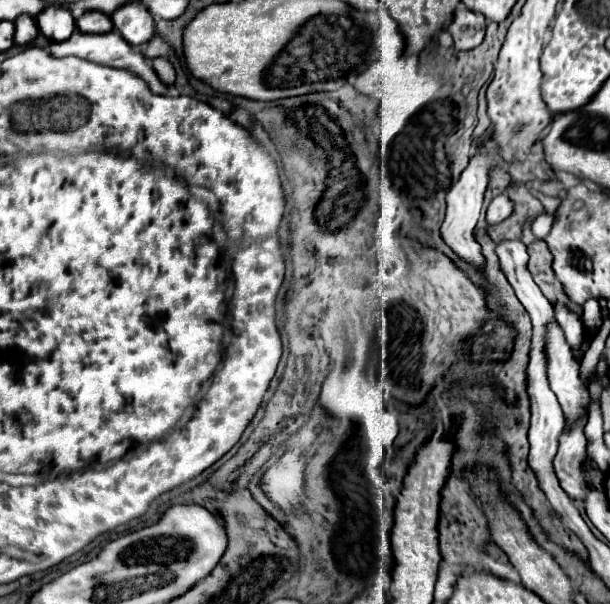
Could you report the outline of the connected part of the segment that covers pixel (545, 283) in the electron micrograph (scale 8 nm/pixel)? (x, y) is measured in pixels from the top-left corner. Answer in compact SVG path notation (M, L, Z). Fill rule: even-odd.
M534 242L530 244L530 264L528 270L532 272L536 284L542 288L542 292L554 292L552 298L556 302L562 302L566 306L570 306L578 316L582 316L582 308L572 304L566 296L562 296L562 286L560 282L554 278L554 270L552 270L552 254L546 246L546 242ZM554 286L554 288L552 288ZM546 288L546 290L544 290Z

